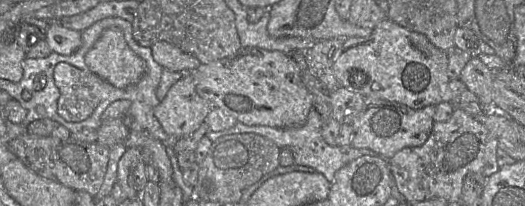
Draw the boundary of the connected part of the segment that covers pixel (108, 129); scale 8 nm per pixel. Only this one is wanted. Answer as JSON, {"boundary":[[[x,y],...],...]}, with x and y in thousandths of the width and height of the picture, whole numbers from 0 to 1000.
{"boundary":[[[223,485],[202,524],[185,626],[187,694],[211,718],[238,684],[250,607],[250,573],[244,563],[248,510],[244,485]]]}

